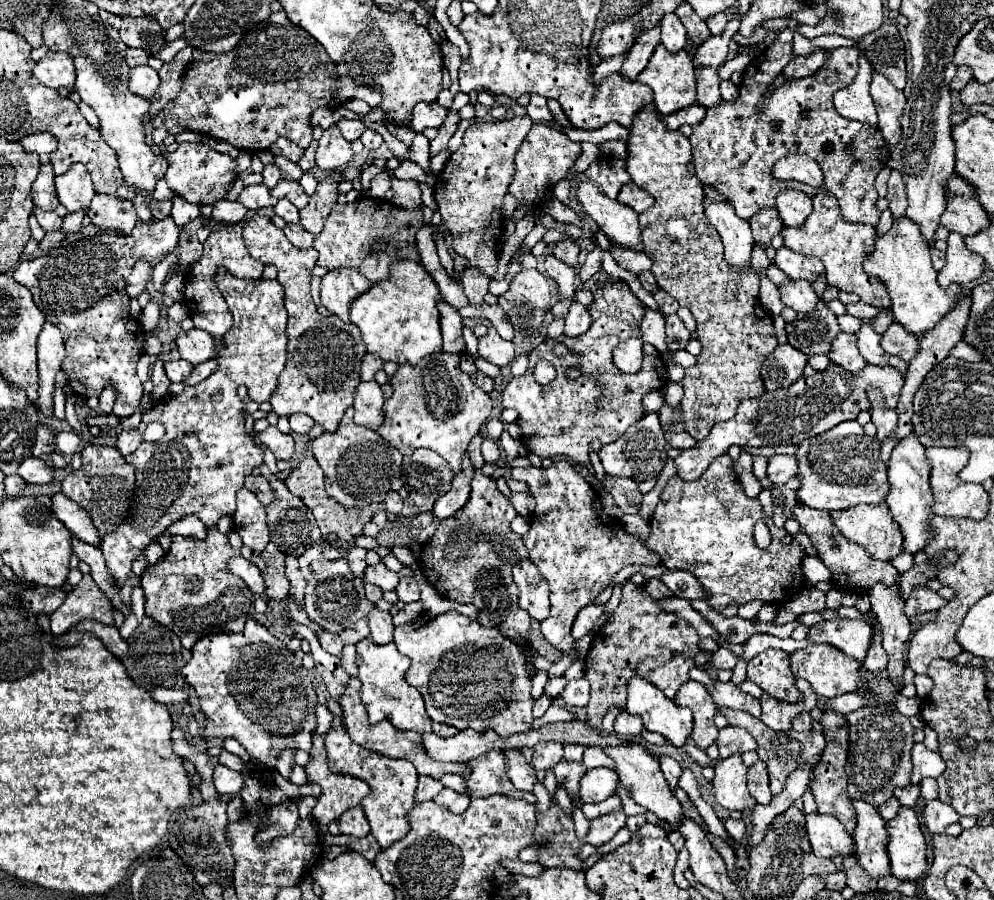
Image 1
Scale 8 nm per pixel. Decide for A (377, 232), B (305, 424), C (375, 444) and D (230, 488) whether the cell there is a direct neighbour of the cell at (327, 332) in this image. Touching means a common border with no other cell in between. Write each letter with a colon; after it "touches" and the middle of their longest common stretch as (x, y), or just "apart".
A: touches (318, 254)
B: touches (305, 414)
C: touches (339, 421)
D: touches (287, 336)

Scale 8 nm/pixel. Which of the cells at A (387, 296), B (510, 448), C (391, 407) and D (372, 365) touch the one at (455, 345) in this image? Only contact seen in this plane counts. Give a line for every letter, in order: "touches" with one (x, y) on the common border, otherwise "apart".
A: touches (439, 321)
B: apart
C: touches (450, 351)
D: apart

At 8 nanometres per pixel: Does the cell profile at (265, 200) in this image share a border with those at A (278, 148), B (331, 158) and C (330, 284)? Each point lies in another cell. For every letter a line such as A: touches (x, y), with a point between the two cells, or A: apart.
A: apart
B: apart
C: apart

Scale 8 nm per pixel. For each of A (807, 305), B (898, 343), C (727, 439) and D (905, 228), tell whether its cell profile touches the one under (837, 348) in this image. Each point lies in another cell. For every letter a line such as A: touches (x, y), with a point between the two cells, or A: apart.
A: apart
B: apart
C: touches (847, 369)
D: apart

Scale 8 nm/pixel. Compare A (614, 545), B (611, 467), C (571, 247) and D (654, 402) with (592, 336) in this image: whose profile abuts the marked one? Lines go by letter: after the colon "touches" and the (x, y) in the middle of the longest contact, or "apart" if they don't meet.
A: touches (563, 458)
B: touches (622, 434)
C: apart
D: touches (643, 397)

